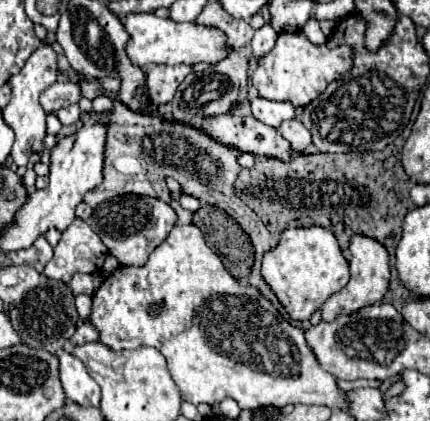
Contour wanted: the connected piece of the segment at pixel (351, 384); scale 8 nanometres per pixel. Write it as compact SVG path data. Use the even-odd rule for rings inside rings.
M337 380L338 386L344 390L344 391L349 391L353 389L357 389L360 387L375 387L378 388L381 384L381 381L379 380L356 380L356 381L342 381L342 380Z

